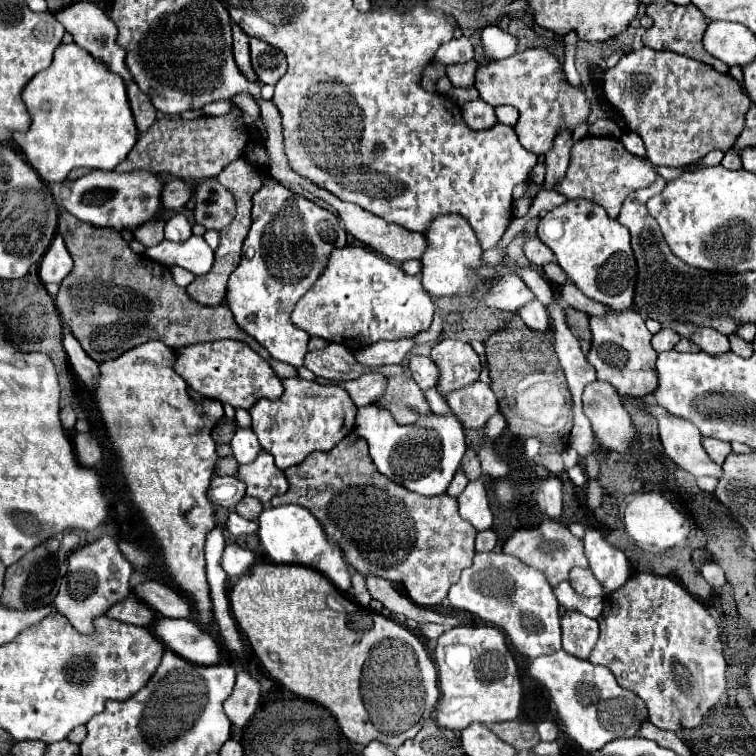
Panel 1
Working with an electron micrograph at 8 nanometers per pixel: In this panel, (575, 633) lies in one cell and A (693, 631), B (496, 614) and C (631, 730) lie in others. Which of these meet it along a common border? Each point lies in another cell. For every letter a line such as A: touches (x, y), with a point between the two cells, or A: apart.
A: touches (597, 639)
B: touches (560, 633)
C: touches (573, 655)

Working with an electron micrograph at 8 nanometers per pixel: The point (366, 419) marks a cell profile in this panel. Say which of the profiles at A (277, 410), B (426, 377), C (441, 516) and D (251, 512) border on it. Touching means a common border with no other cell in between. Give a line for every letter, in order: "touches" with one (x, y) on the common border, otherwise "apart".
A: touches (355, 419)
B: apart
C: touches (402, 484)
D: apart

